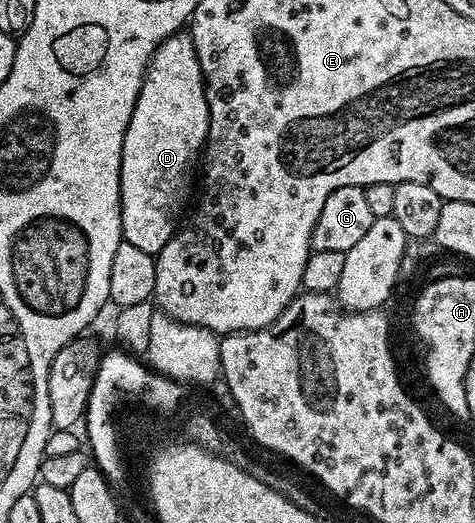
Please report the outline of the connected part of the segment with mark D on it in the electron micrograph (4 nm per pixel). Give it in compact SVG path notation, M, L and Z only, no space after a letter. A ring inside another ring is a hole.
M180 30L152 54L133 106L133 118L125 130L119 175L124 240L152 254L169 242L188 207L187 195L193 192L191 175L196 175L208 130L209 106L201 62L190 35Z

